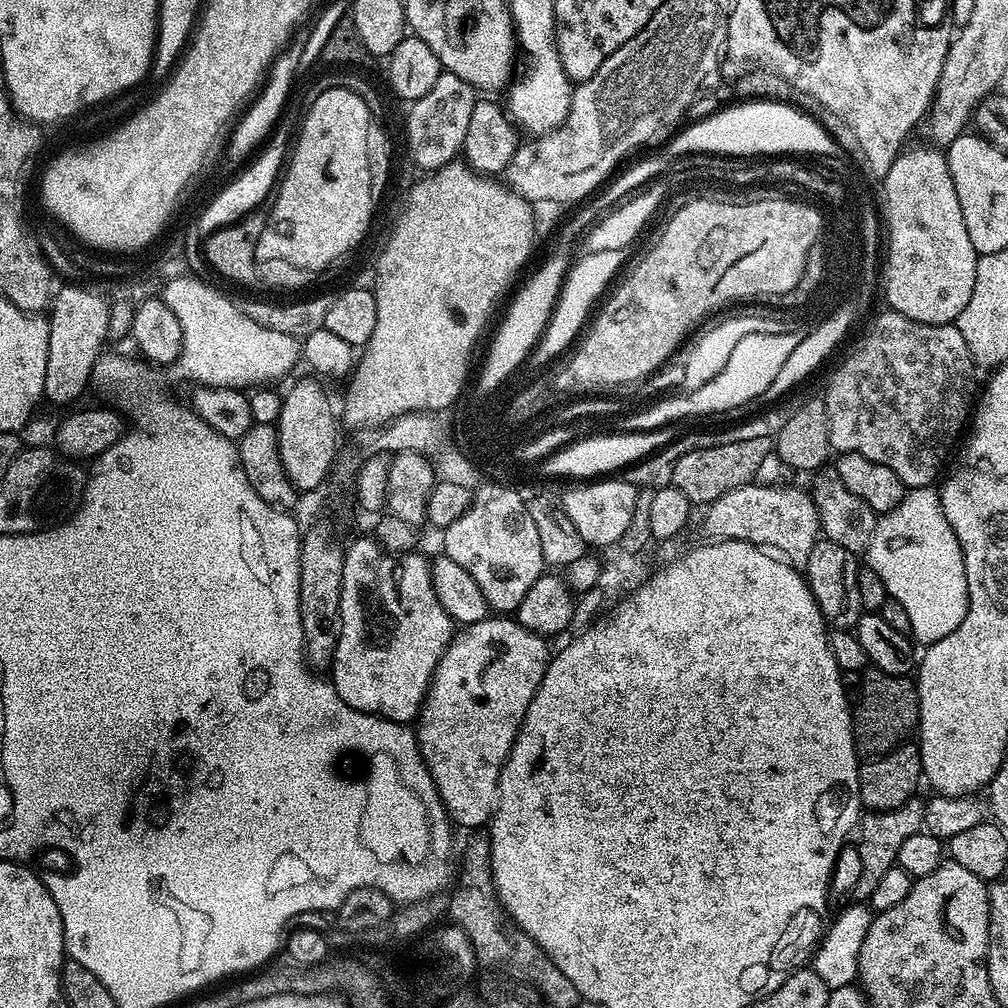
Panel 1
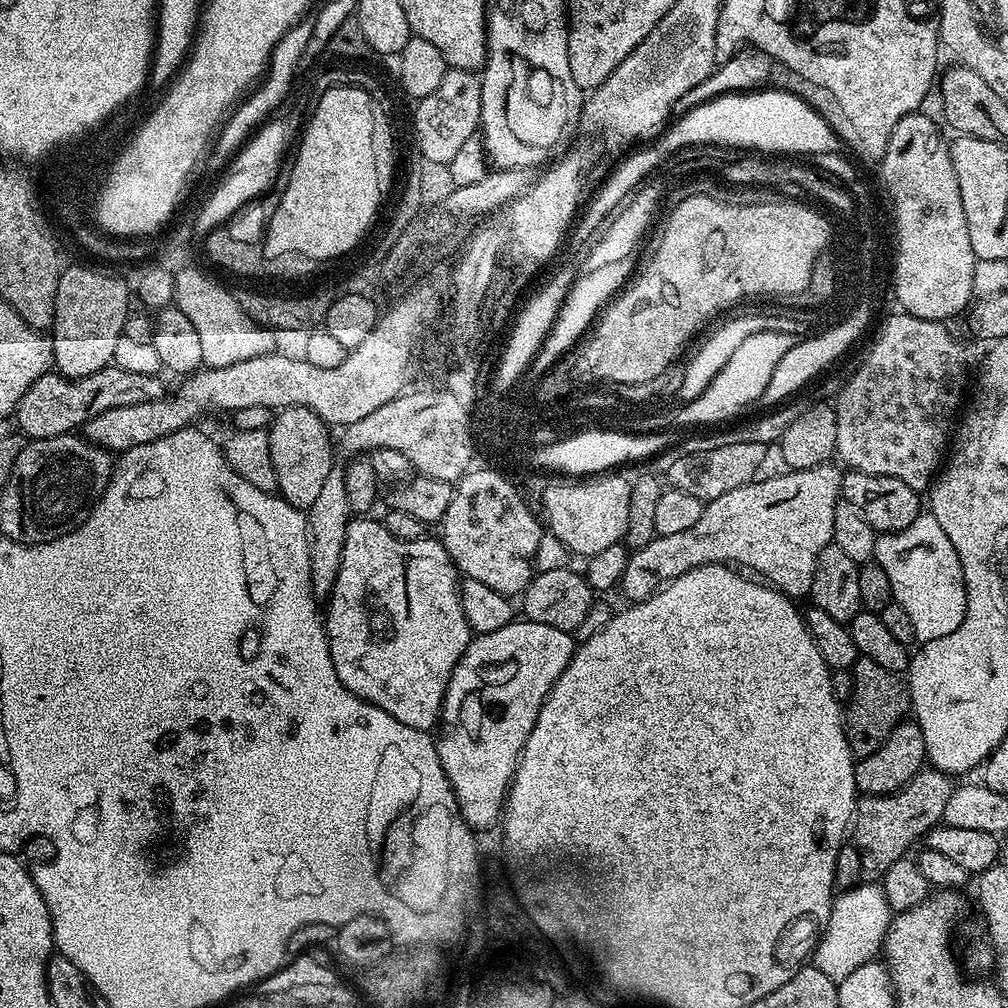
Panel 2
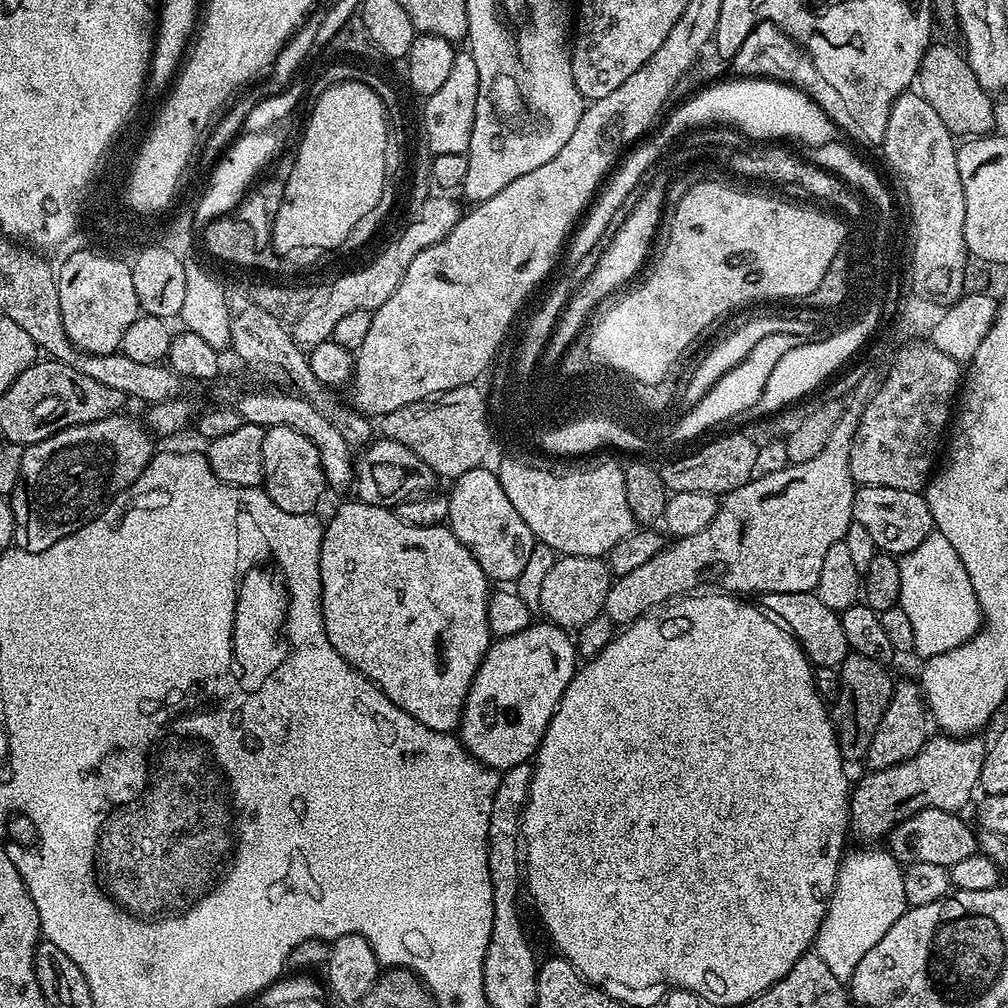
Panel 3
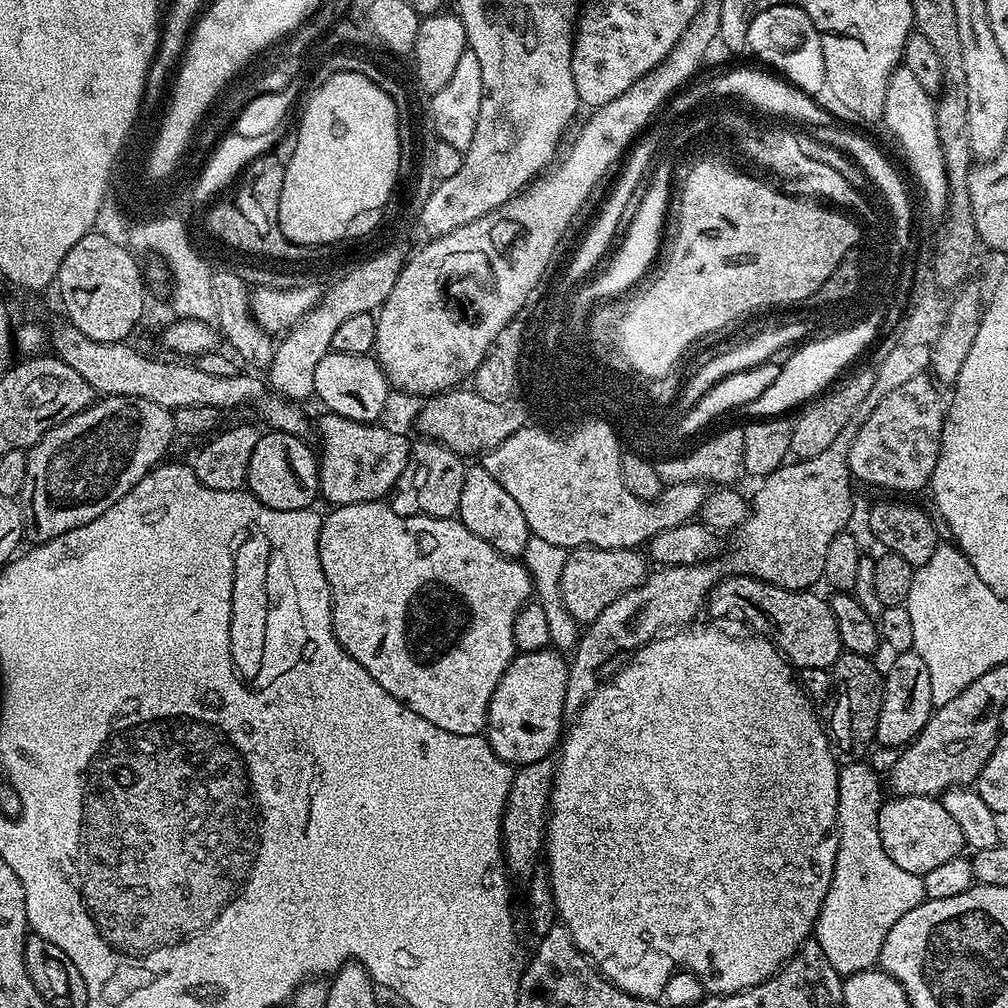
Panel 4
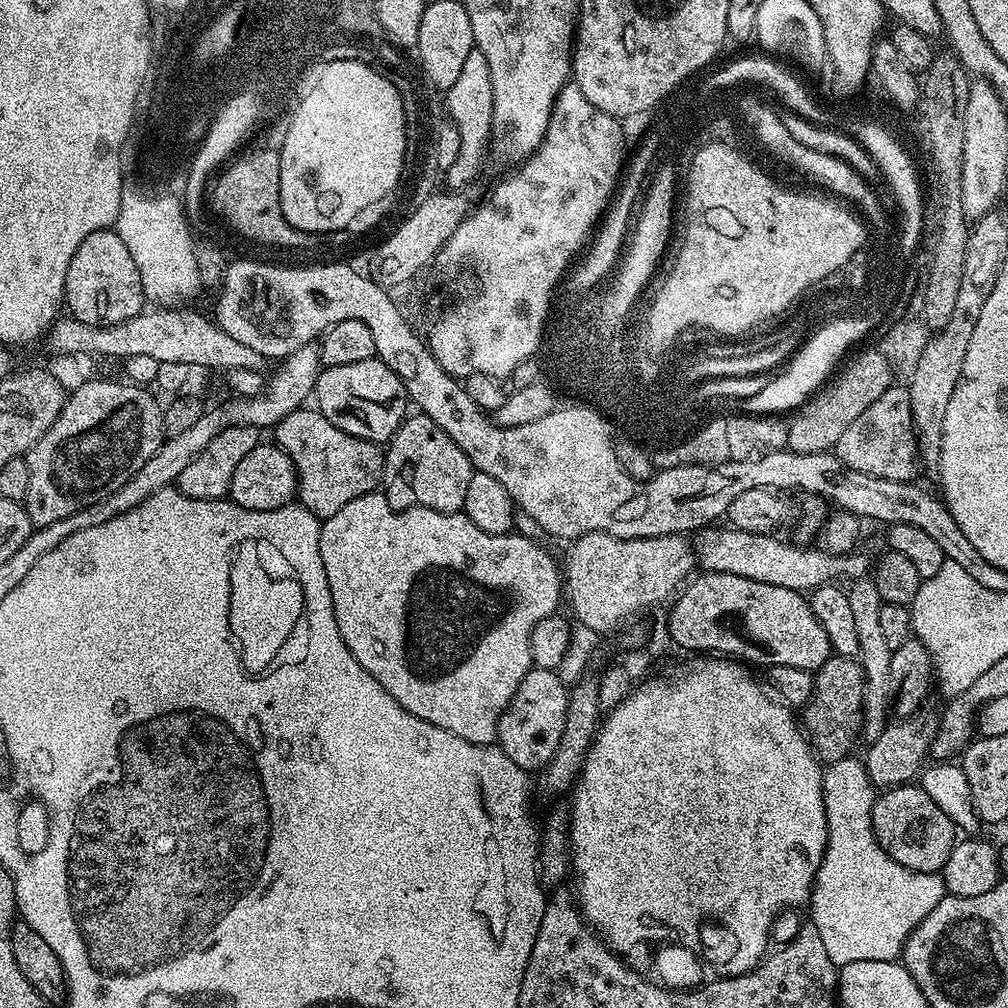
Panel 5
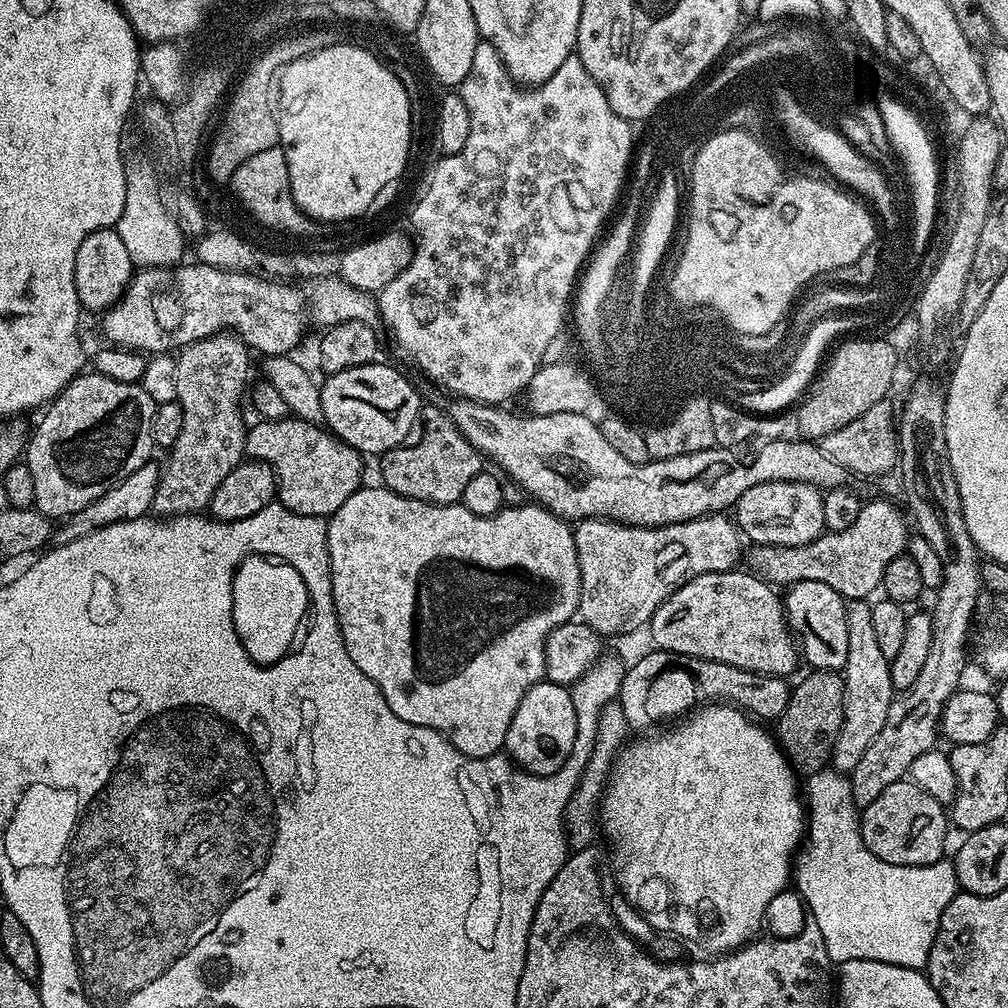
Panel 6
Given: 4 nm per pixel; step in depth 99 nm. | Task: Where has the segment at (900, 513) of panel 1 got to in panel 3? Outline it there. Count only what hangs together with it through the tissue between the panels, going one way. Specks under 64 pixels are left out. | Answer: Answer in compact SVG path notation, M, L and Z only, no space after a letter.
M932 531L919 546L914 546L906 555L899 557L898 574L902 578L902 594L899 607L906 610L906 618L910 618L910 626L914 629L914 652L920 658L946 654L958 646L965 644L982 627L982 617L978 598L974 594L974 586L970 586L970 574L966 574L966 566L958 558L954 546L946 542L941 532Z

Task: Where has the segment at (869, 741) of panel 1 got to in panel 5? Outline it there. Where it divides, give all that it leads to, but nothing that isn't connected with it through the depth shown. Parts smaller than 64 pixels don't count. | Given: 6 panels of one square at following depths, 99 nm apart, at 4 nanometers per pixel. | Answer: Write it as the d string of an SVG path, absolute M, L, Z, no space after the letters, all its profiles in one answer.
M831 655L817 668L812 681L812 696L802 709L802 724L809 744L825 765L838 762L853 751L864 726L864 671L859 659Z

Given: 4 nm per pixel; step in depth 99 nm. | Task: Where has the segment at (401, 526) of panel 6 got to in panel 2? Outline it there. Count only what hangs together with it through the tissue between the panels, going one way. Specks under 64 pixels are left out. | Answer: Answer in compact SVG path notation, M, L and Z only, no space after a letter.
M370 518L349 519L340 569L327 597L326 635L332 668L342 686L358 699L386 710L402 726L431 733L440 718L450 674L474 635L460 605L458 569L439 539L399 540L379 519L366 519Z

